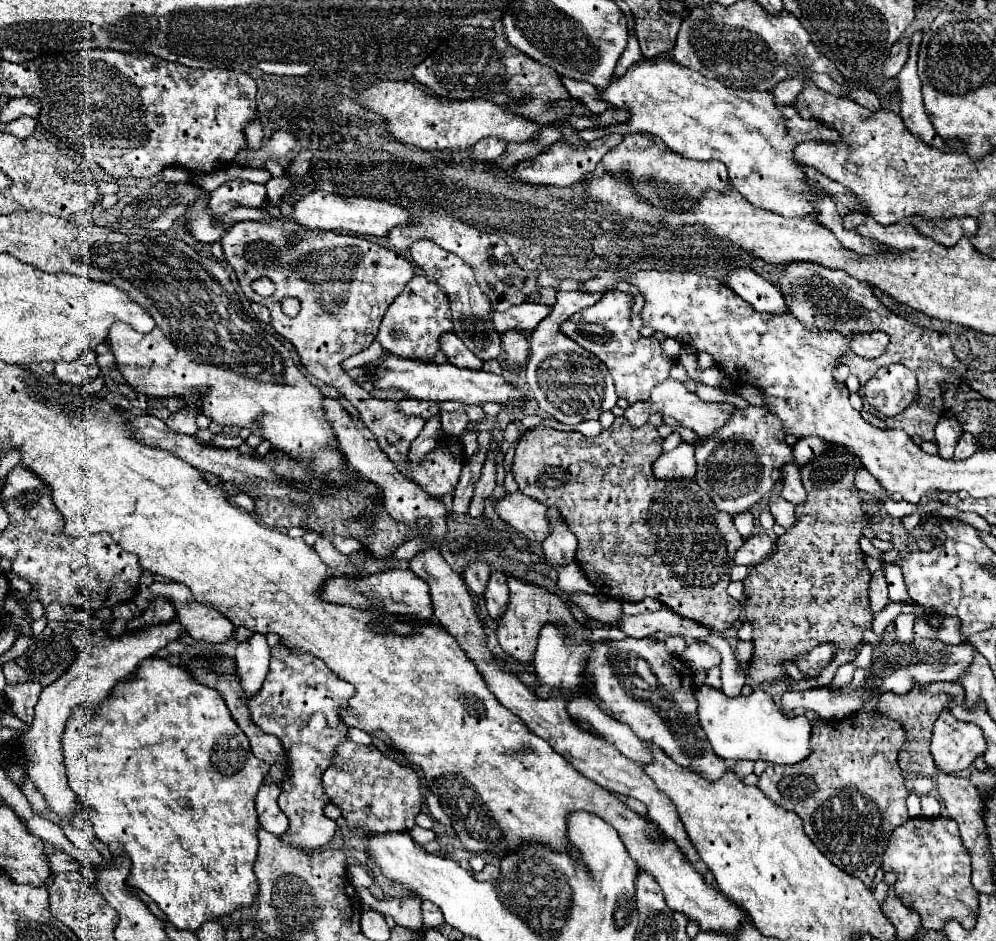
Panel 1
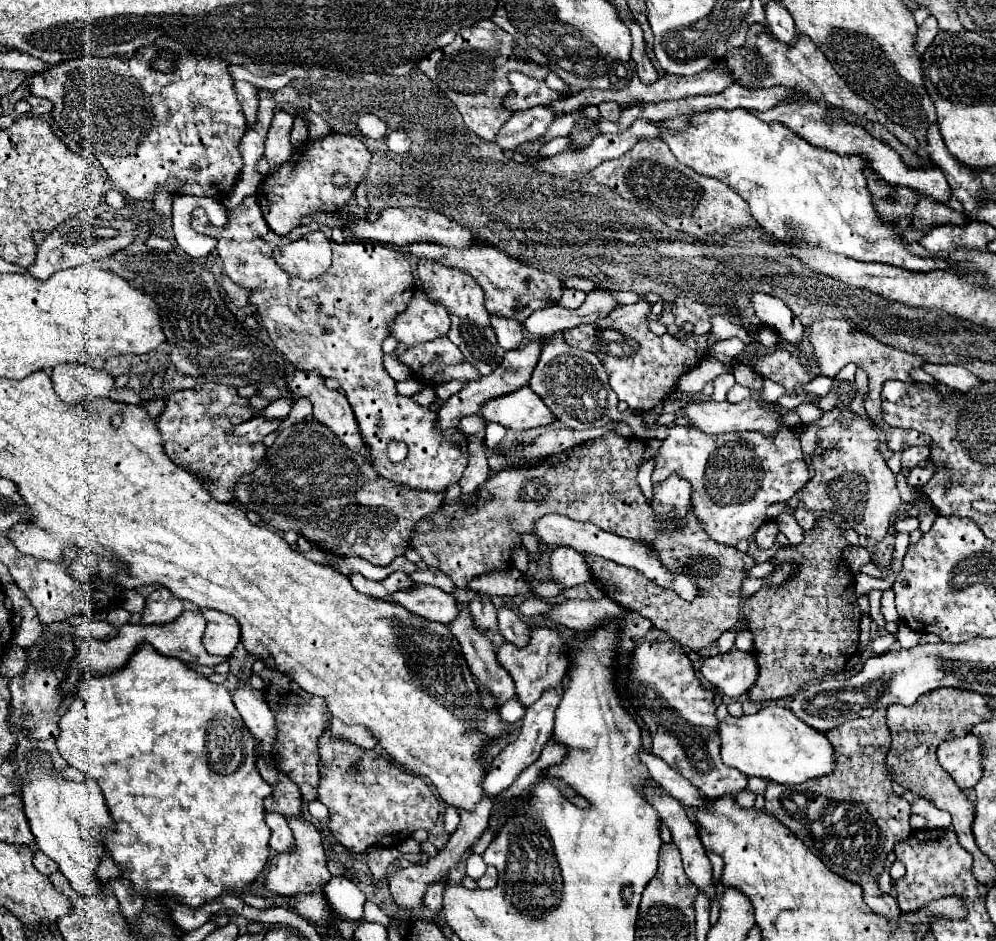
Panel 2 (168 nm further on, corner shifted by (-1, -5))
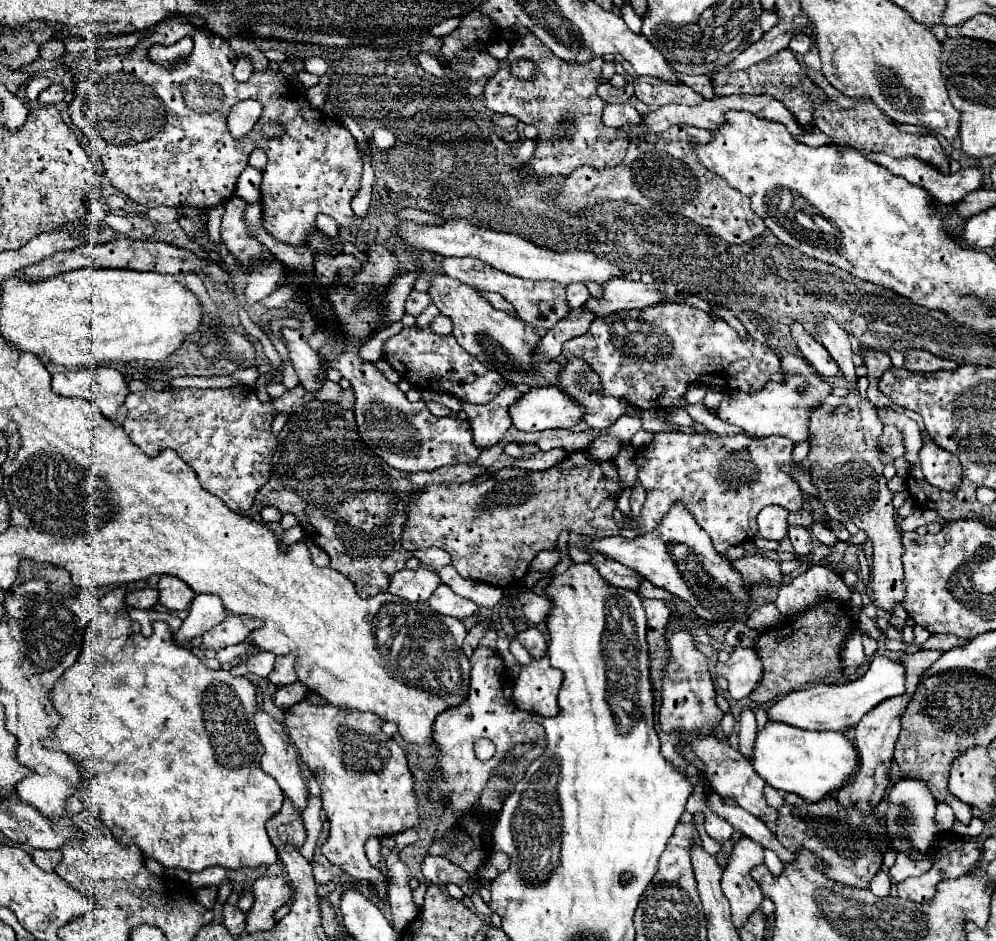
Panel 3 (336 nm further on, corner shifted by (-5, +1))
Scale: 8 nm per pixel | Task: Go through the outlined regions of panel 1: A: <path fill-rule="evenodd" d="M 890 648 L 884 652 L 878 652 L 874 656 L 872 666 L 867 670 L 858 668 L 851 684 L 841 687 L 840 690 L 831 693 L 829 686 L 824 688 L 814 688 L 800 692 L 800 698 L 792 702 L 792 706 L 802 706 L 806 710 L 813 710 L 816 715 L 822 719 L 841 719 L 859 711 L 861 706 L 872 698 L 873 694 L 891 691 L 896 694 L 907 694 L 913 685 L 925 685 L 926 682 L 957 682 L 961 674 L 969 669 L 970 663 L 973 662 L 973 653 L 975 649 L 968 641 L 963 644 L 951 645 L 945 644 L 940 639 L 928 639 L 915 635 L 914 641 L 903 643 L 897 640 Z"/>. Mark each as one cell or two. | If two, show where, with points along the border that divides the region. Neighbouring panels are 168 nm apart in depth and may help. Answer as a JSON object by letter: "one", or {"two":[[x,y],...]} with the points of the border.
{"A":"one"}

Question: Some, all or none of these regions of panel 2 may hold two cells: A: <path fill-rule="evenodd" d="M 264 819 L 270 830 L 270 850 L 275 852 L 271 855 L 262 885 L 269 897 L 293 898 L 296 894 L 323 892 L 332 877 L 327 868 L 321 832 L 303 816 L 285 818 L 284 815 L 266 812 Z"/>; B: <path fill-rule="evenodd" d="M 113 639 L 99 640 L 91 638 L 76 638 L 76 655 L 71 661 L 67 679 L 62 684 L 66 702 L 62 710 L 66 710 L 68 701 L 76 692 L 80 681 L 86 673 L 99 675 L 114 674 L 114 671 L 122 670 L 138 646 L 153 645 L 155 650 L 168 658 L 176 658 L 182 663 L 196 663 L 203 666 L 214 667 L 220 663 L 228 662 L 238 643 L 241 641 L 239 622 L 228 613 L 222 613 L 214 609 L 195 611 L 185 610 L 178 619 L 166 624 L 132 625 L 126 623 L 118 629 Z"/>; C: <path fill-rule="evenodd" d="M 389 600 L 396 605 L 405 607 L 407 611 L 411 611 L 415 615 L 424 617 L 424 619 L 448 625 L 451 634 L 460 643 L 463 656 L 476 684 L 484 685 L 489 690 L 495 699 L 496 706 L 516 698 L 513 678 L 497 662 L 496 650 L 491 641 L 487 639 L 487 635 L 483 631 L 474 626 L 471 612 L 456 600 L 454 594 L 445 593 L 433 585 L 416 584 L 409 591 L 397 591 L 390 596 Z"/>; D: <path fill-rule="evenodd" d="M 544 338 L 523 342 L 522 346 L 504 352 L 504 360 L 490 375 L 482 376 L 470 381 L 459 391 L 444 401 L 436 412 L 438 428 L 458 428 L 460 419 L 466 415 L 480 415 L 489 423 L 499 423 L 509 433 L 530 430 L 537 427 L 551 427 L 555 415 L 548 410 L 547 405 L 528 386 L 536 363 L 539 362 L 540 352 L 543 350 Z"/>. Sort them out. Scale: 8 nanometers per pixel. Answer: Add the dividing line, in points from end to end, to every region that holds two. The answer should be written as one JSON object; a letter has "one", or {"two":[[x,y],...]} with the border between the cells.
{"A":{"two":[[286,818],[295,846],[290,851],[274,854]]},"B":{"two":[[202,610],[205,622],[200,638],[202,646],[210,654],[229,657]]},"C":{"two":[[459,603],[457,605],[458,612],[456,617],[448,626]]},"D":{"two":[[527,385],[525,384],[517,390],[488,399],[479,408],[478,414]]}}

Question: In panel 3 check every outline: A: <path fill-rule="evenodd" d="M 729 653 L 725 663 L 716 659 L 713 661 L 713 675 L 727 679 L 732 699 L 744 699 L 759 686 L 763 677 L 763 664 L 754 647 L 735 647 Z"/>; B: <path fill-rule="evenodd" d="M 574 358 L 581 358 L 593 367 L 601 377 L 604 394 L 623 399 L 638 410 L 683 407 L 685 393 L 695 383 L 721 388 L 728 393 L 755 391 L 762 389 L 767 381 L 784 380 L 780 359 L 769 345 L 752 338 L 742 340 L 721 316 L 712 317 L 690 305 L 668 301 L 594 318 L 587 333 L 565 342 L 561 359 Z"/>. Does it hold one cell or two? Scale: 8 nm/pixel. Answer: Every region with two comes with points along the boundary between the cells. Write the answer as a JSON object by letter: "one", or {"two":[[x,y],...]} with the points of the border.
{"A":"one","B":"one"}

